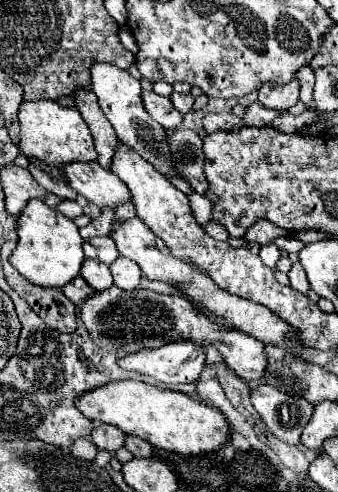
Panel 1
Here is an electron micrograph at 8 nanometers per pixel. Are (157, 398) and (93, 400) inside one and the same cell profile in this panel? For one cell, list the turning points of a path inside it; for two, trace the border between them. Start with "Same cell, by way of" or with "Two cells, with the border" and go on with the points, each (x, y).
Same cell, by way of (126, 410)

